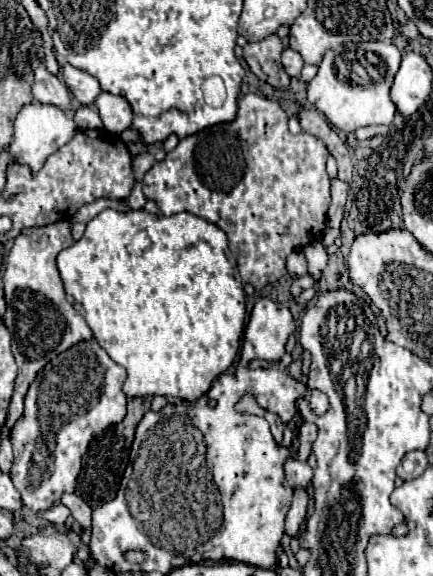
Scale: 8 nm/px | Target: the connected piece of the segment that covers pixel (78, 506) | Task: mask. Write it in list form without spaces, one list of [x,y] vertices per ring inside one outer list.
[[[64,494],[64,496],[62,496],[62,504],[70,508],[74,520],[76,520],[82,528],[90,526],[90,514],[92,514],[92,510],[90,510],[90,506],[88,506],[80,496],[76,496],[76,494]]]

